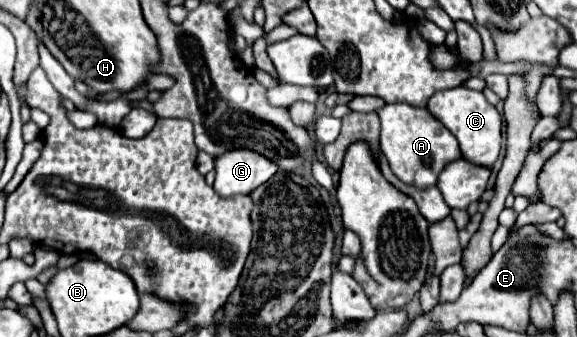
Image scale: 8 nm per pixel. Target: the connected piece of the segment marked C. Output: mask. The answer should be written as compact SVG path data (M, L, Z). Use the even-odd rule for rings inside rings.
M464 85L436 91L428 101L428 111L444 123L444 127L458 139L462 157L468 159L474 165L492 167L492 163L498 159L500 143L502 143L502 115L496 111L494 105L490 105L480 91L472 91Z

